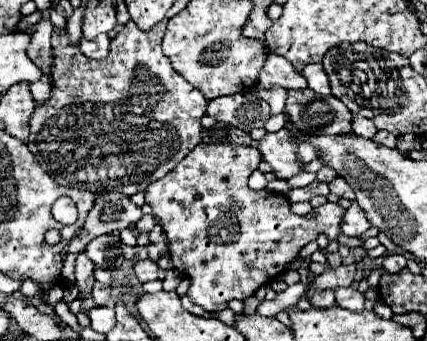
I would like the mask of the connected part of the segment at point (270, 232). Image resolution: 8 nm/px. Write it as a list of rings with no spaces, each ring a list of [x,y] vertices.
[[[199,144],[199,148],[195,148],[185,160],[181,160],[167,176],[163,176],[161,180],[157,180],[155,184],[149,184],[147,186],[147,194],[145,194],[145,202],[153,208],[153,214],[157,216],[157,222],[163,226],[165,234],[167,234],[167,240],[169,240],[169,256],[173,260],[173,268],[179,270],[181,274],[185,274],[189,280],[191,280],[191,286],[189,286],[189,292],[187,296],[191,298],[193,304],[199,304],[203,306],[205,310],[209,312],[221,312],[227,308],[229,300],[233,298],[239,298],[239,300],[245,300],[249,298],[259,286],[267,284],[271,278],[273,278],[273,270],[275,272],[285,272],[287,270],[287,264],[299,254],[299,250],[317,240],[319,234],[325,234],[329,240],[337,240],[337,236],[341,234],[339,230],[339,224],[341,224],[341,218],[345,214],[345,210],[337,204],[337,202],[327,202],[327,204],[321,204],[315,208],[315,216],[297,216],[291,212],[289,208],[289,200],[287,196],[283,194],[277,194],[277,192],[269,192],[269,190],[251,190],[247,186],[247,178],[253,170],[257,170],[257,164],[261,162],[261,156],[259,156],[259,150],[253,148],[253,146],[233,146],[233,144]]]

